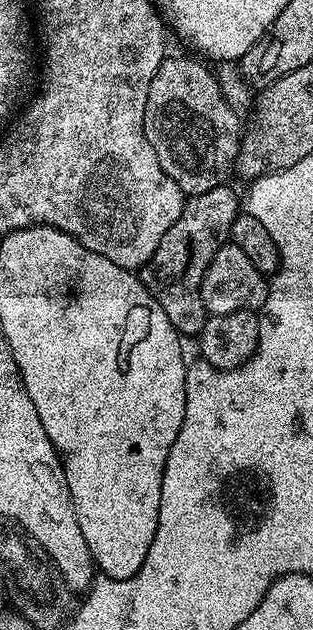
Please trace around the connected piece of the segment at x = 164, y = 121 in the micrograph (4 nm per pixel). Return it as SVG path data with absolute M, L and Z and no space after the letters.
M169 55L159 63L159 71L155 71L155 79L149 84L147 107L143 111L147 143L155 147L159 167L175 179L186 195L211 191L211 187L230 180L229 173L231 177L243 136L243 121L241 125L238 110L230 109L221 93L220 80L204 60L193 57Z

